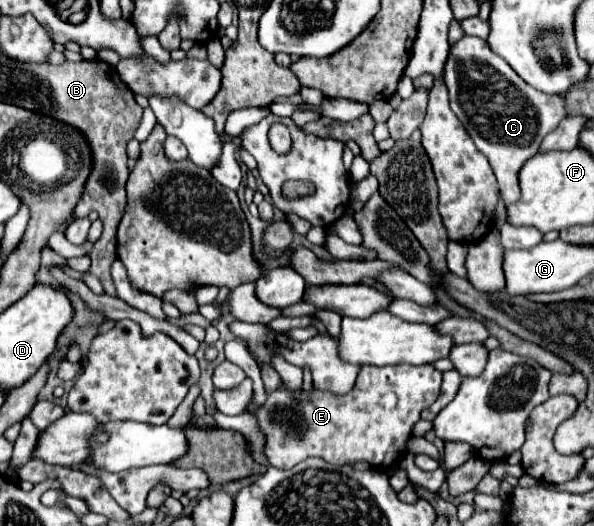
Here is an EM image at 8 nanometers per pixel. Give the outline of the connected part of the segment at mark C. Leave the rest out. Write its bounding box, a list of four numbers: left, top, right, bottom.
[444,35,568,205]

